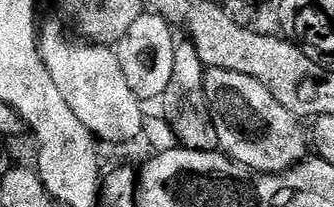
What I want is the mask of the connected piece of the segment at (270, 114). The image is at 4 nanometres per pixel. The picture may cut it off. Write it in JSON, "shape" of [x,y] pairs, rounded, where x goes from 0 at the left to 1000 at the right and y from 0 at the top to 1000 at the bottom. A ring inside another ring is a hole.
{"shape":[[[617,333],[614,440],[638,522],[638,565],[650,580],[656,710],[716,792],[790,841],[841,841],[850,821],[874,821],[916,758],[919,628],[901,614],[904,575],[871,546],[802,425],[775,406],[775,386],[751,367],[716,367],[716,348]]]}

